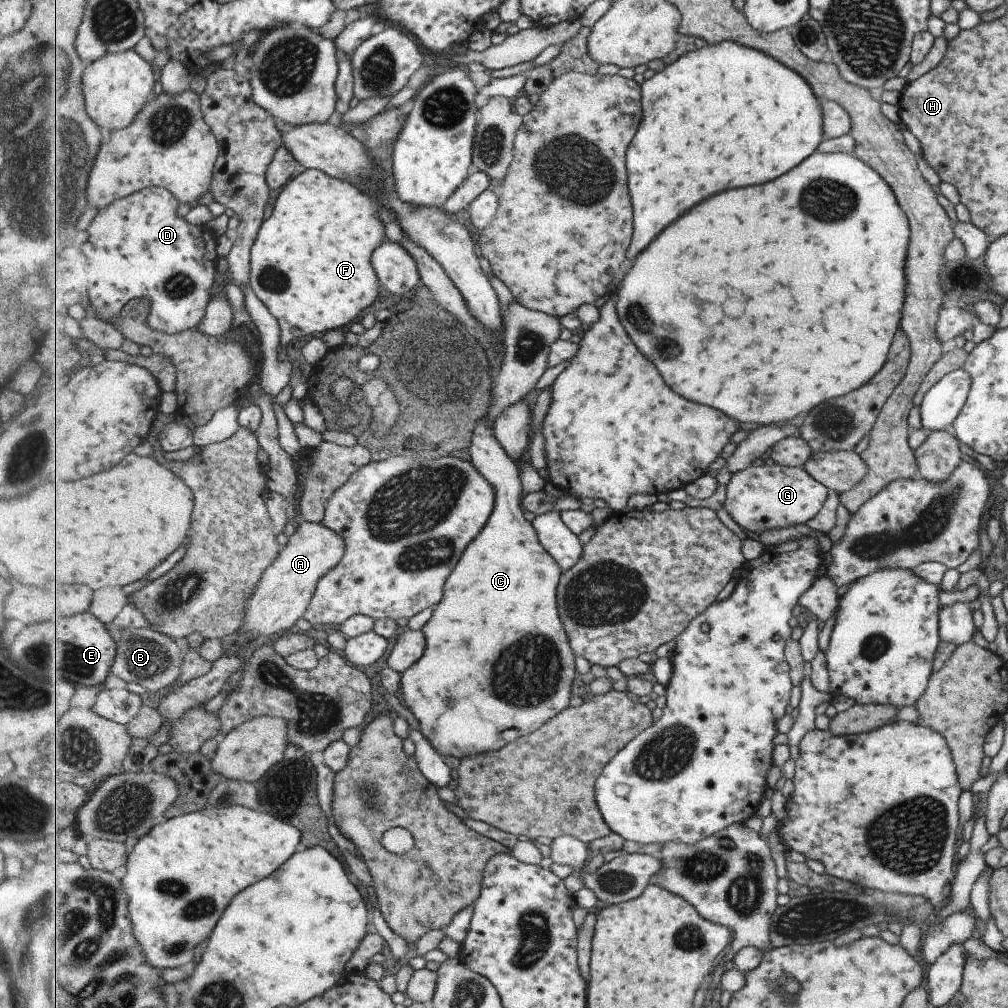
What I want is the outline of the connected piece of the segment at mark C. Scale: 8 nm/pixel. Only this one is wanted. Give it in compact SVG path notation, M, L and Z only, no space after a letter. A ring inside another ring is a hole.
M485 412L481 424L477 424L477 430L475 430L475 436L473 436L473 446L468 452L473 464L477 466L477 470L493 484L497 494L496 508L492 512L492 518L489 519L488 526L469 544L463 558L457 563L457 572L453 572L453 576L449 576L449 584L445 586L445 600L441 602L441 608L435 610L433 618L425 626L424 632L427 640L429 640L429 648L425 650L425 656L420 658L419 662L413 664L407 671L402 672L401 683L404 703L416 717L420 731L429 740L431 746L434 746L435 750L438 750L444 756L453 756L453 758L461 760L467 758L467 756L477 756L477 754L502 749L507 744L519 740L521 736L537 732L549 720L559 716L561 712L570 707L571 697L573 697L571 690L573 690L573 682L575 682L575 676L577 676L578 672L576 669L576 652L573 652L573 647L569 644L569 636L567 636L567 632L563 628L560 604L558 603L558 587L560 586L563 570L561 565L551 556L551 553L547 552L543 544L541 544L534 524L525 518L525 510L521 504L524 492L521 476L519 476L519 467L516 462L513 462L513 458L507 454L507 450L501 446L501 442L497 440L495 424L489 426L487 420L489 420L489 412ZM533 640L535 642L551 642L551 644L557 644L557 646L521 646L521 644L529 644Z

